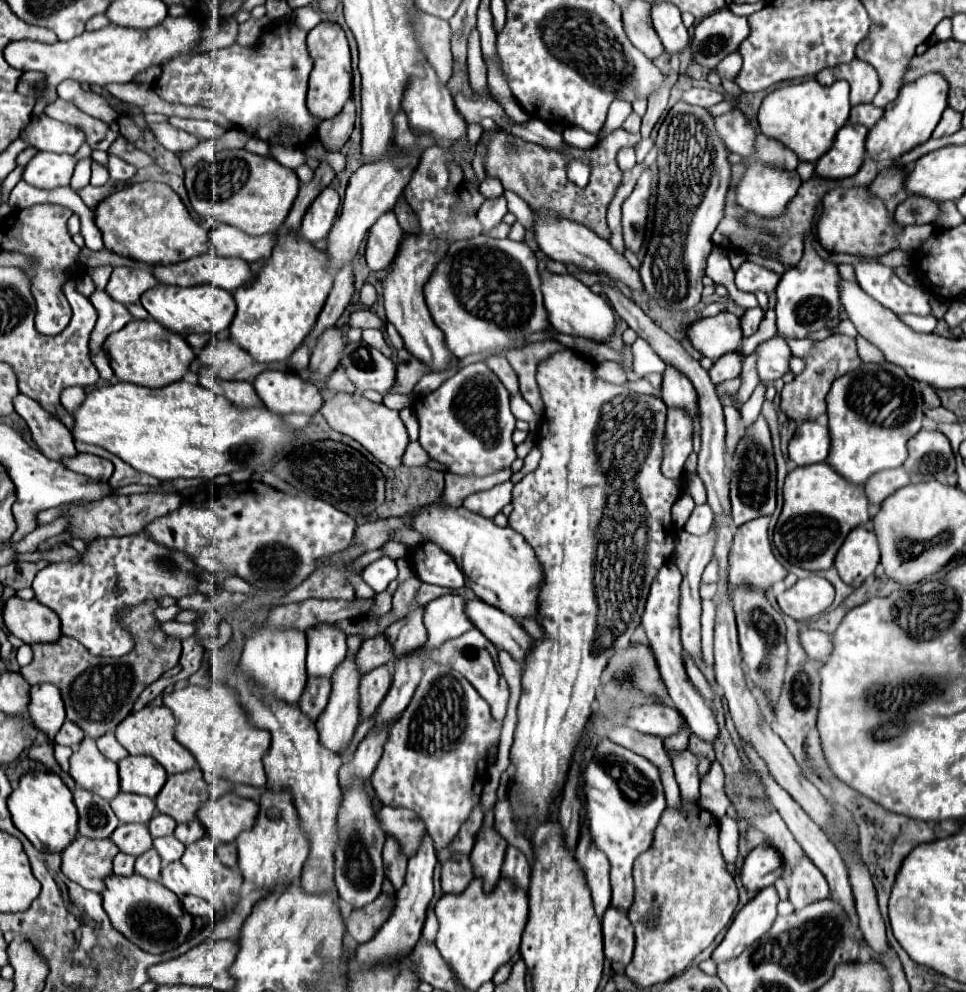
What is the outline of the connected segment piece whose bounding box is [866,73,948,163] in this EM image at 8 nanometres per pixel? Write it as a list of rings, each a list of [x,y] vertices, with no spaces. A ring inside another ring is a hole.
[[[928,73],[914,83],[908,83],[900,89],[898,97],[884,109],[882,119],[868,131],[866,137],[866,153],[878,163],[890,163],[900,155],[912,151],[914,147],[926,143],[936,129],[942,111],[948,107],[946,103],[948,83],[938,73]]]

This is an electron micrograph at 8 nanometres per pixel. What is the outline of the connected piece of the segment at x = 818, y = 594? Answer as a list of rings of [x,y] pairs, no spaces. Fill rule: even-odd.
[[[810,573],[806,579],[798,579],[790,589],[778,595],[780,609],[802,621],[826,611],[834,601],[834,587],[818,573]]]

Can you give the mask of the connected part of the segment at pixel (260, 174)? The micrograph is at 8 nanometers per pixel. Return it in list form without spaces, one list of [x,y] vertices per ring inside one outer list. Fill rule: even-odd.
[[[224,149],[216,155],[214,161],[200,161],[194,167],[186,169],[186,189],[188,189],[192,209],[200,217],[204,217],[204,219],[214,217],[216,221],[242,229],[248,235],[264,235],[270,231],[276,233],[280,229],[280,225],[284,223],[284,219],[288,217],[290,207],[298,195],[300,181],[292,169],[280,165],[278,161],[274,161],[270,157],[260,157],[246,149]]]

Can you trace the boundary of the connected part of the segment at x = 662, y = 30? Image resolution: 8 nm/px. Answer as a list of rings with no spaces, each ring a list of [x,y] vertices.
[[[652,5],[652,21],[658,37],[662,39],[662,45],[668,55],[682,53],[682,49],[688,47],[690,35],[680,19],[680,11],[674,5]]]

